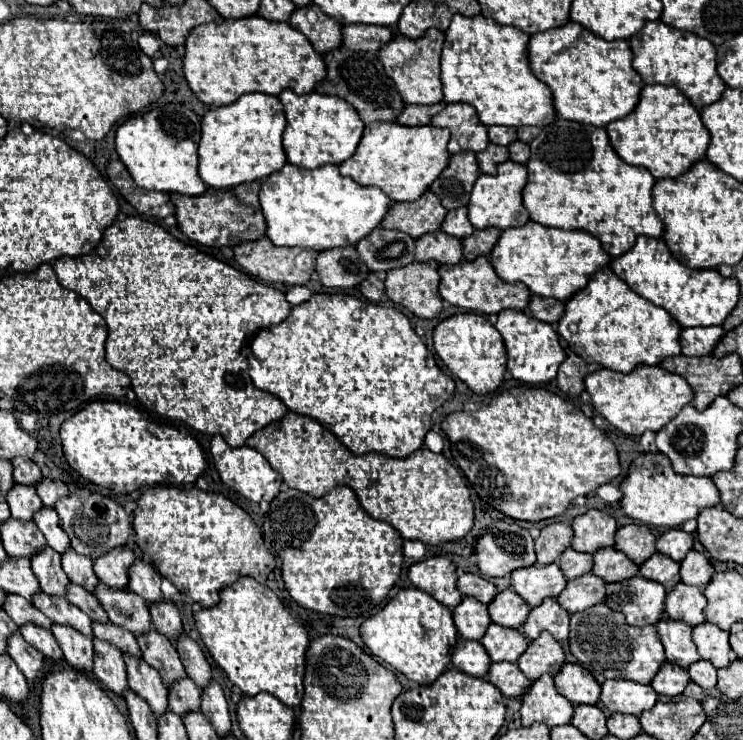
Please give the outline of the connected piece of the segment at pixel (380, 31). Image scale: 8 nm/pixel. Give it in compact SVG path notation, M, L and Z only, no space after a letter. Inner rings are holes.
M346 25L344 27L344 47L352 51L372 51L376 53L382 45L386 45L390 39L394 39L392 27L380 27L380 25Z

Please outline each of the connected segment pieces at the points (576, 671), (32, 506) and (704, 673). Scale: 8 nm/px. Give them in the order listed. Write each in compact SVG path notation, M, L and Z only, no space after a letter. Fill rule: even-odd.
M578 663L562 665L560 673L554 677L554 685L558 693L564 695L572 705L598 705L600 685L592 673Z
M14 483L14 487L8 491L6 503L10 507L12 517L18 517L18 519L32 519L34 513L42 507L42 501L36 495L36 489L30 485L18 485L18 483Z
M698 661L688 669L692 681L696 685L700 685L704 691L710 691L712 687L716 687L716 669L714 665L710 665L710 661Z

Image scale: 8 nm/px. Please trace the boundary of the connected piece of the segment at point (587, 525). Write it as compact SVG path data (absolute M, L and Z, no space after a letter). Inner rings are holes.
M590 509L584 515L578 515L572 521L574 539L572 549L580 553L596 553L604 547L614 547L614 535L616 535L616 521L604 511Z

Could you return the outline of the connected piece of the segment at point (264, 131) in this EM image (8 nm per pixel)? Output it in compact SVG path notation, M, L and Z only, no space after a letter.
M246 93L228 107L210 109L202 119L200 177L212 189L228 189L246 181L266 179L286 165L282 133L286 127L284 107L278 97Z

